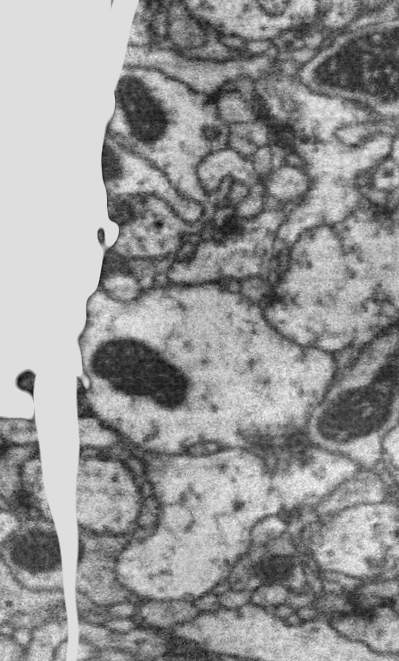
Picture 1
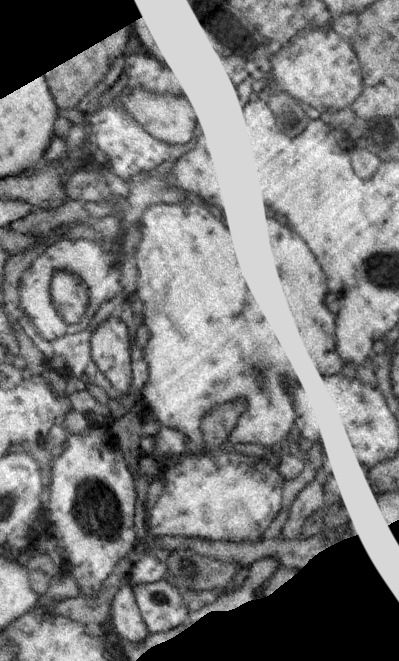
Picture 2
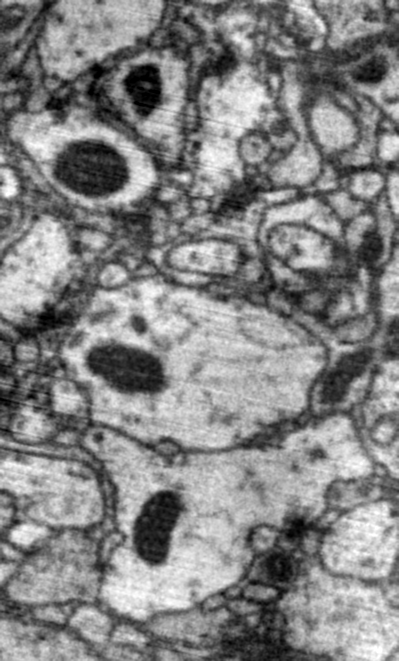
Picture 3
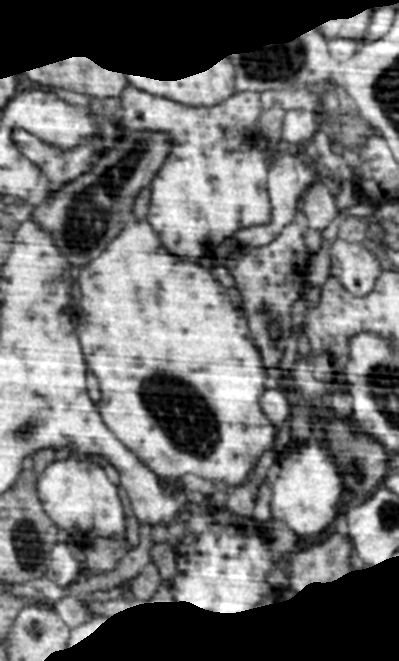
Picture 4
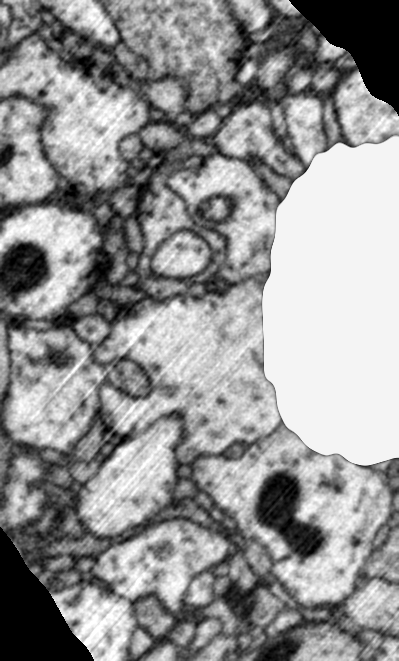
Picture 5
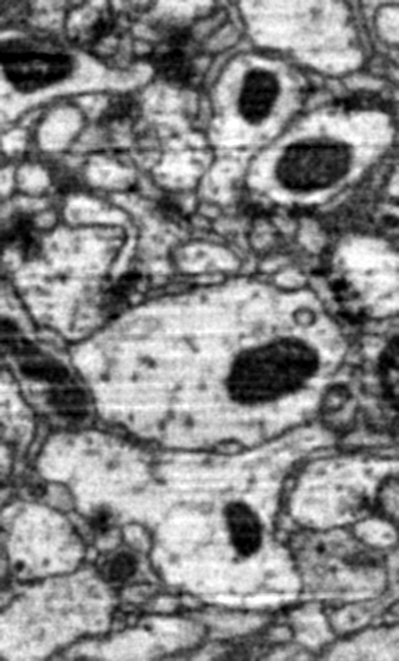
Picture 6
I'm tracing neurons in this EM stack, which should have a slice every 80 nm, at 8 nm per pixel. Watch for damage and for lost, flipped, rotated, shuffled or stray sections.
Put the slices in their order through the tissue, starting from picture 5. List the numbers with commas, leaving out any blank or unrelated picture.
5, 2, 3, 6, 4, 1

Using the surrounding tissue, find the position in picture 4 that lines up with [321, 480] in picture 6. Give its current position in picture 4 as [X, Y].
[91, 491]

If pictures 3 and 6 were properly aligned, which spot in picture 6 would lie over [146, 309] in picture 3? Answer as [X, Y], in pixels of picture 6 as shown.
[252, 309]

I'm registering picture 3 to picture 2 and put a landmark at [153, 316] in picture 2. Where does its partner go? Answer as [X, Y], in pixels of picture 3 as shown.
[234, 310]

